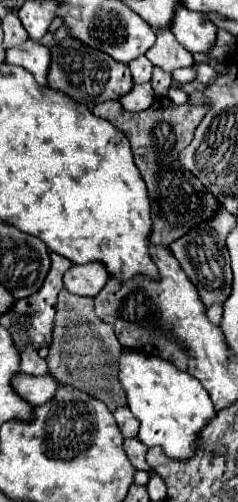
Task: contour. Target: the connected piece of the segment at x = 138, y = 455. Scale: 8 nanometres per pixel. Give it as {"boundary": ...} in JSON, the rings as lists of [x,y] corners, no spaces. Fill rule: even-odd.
{"boundary":[[[125,438],[123,442],[123,448],[131,460],[131,464],[137,468],[137,470],[149,470],[147,462],[145,462],[145,454],[147,454],[147,446],[143,446],[143,442],[139,442],[139,438]]]}

